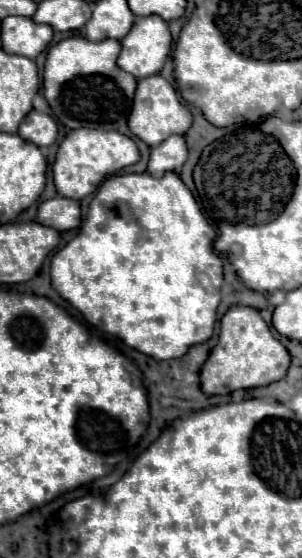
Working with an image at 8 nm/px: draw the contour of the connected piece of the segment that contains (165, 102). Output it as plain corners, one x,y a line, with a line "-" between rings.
154,74
154,76
142,78
138,82
128,126
130,126
132,134
136,134
142,142
146,142
148,146
158,146
160,142
164,142
164,138
168,138
172,134
186,134
188,128
192,126
192,114
178,100
172,84
166,78
162,78
160,74

